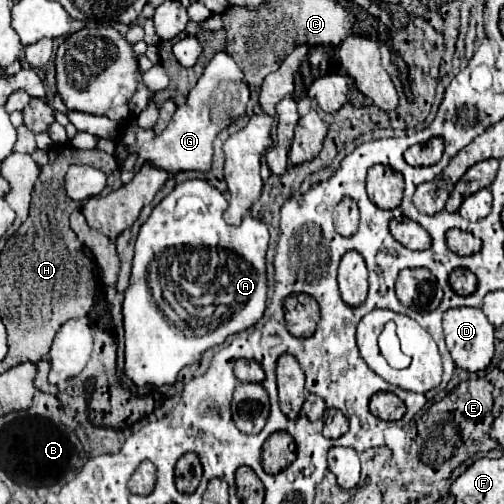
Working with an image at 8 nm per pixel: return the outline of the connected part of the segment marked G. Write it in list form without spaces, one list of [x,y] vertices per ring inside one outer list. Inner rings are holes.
[[[220,51],[204,69],[196,87],[190,91],[188,101],[176,109],[162,135],[154,135],[152,129],[140,129],[138,125],[130,123],[126,131],[120,133],[120,139],[116,143],[116,159],[124,161],[128,153],[138,153],[140,163],[152,163],[154,167],[168,173],[190,169],[208,171],[212,163],[212,141],[222,129],[226,129],[246,111],[248,99],[250,91],[242,79],[242,69],[228,53]]]

